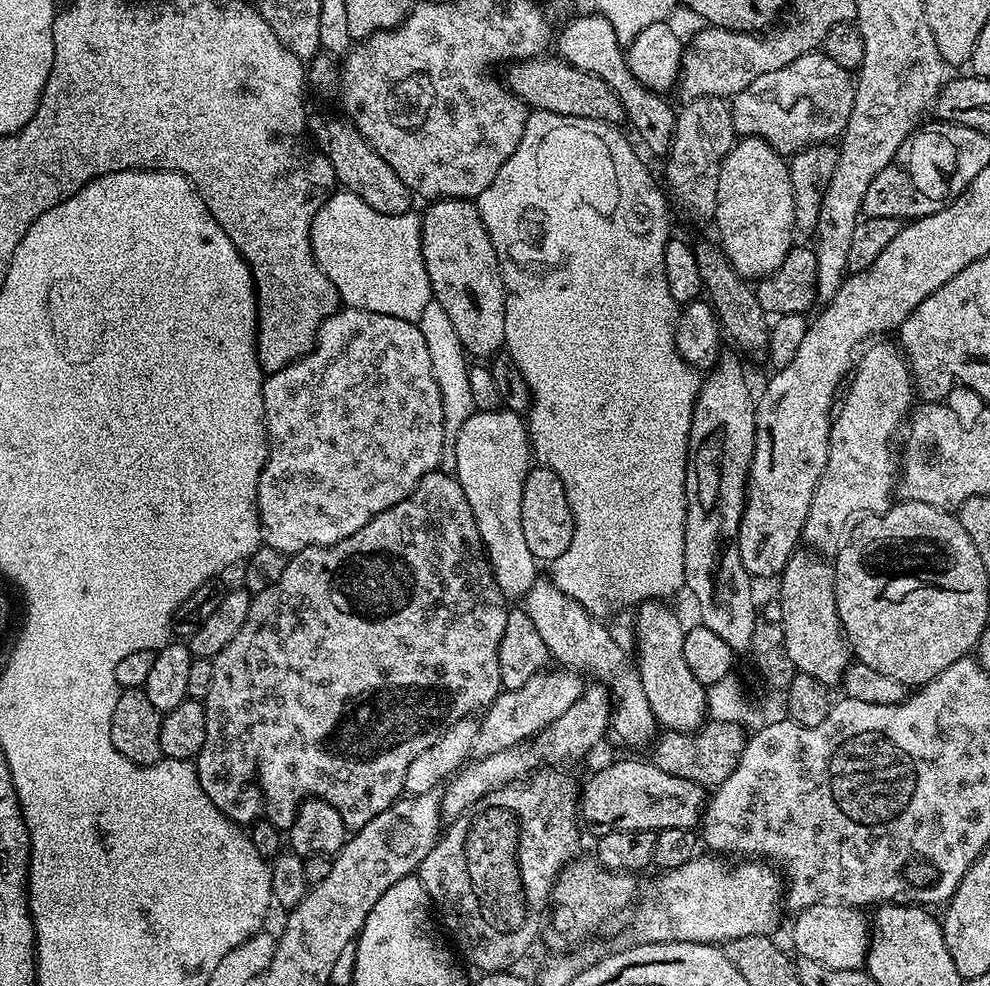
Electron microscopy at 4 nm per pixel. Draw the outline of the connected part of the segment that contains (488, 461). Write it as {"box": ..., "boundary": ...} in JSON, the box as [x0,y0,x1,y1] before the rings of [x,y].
{"box":[454,407,538,598],"boundary":[[[503,407],[493,412],[473,411],[470,418],[454,434],[456,440],[456,469],[454,475],[462,486],[466,498],[472,507],[474,522],[480,531],[488,563],[492,565],[492,573],[498,582],[505,598],[522,598],[530,590],[530,586],[538,578],[538,562],[534,554],[530,554],[530,546],[526,546],[526,534],[522,534],[522,486],[530,471],[530,437],[521,413],[509,412]]]}

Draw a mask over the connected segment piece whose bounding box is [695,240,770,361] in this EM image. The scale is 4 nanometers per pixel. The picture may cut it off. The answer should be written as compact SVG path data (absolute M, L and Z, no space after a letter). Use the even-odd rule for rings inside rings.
M704 240L701 244L695 245L696 257L698 258L698 274L702 274L702 282L704 283L704 292L706 299L713 308L716 309L716 315L720 317L720 327L723 335L728 336L732 340L736 340L735 347L739 349L745 357L753 356L756 360L763 361L768 351L768 330L770 327L769 313L762 310L762 306L756 297L756 289L744 277L739 276L734 270L734 266L730 266L730 262L726 258L726 254L721 250L719 243Z

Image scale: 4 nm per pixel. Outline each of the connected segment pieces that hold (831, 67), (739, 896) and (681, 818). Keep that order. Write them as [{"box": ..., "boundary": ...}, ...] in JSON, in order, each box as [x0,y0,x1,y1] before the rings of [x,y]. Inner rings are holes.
[{"box":[731,51,856,154],"boundary":[[[823,51],[808,52],[780,70],[773,70],[754,78],[744,90],[731,97],[732,125],[744,136],[760,136],[771,148],[781,154],[791,154],[807,148],[810,144],[832,142],[843,133],[850,122],[850,110],[854,110],[856,82],[853,73],[838,66]]]},{"box":[635,854,782,945],"boundary":[[[697,854],[693,860],[677,868],[667,869],[661,880],[648,888],[644,900],[639,901],[640,916],[636,920],[635,939],[642,944],[668,944],[674,942],[698,942],[723,945],[726,940],[748,938],[750,934],[772,936],[780,924],[782,908],[782,876],[771,863],[752,858],[740,862],[737,868],[723,864],[723,859],[712,854]]]},{"box":[578,760,706,834],"boundary":[[[616,760],[600,768],[578,792],[578,812],[596,834],[606,832],[661,832],[667,828],[695,829],[706,807],[705,785],[674,778],[644,760]]]}]

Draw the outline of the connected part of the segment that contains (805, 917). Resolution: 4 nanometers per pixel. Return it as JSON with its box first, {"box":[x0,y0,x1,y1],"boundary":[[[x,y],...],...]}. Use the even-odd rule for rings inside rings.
{"box":[792,902,870,970],"boundary":[[[829,902],[814,904],[805,908],[795,917],[796,925],[792,928],[792,940],[796,943],[797,953],[806,958],[814,958],[814,962],[822,962],[822,966],[834,966],[834,970],[854,970],[864,968],[868,958],[868,942],[870,939],[870,924],[859,907]]]}

